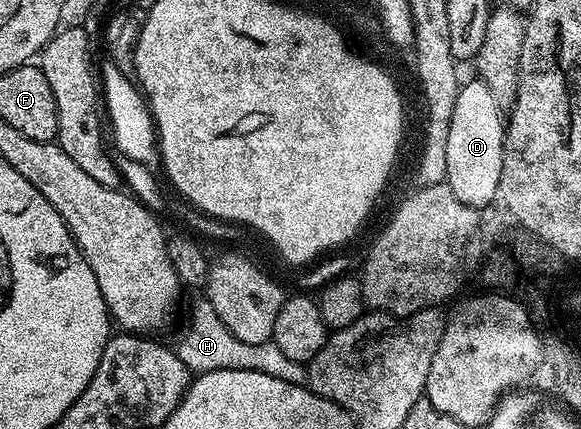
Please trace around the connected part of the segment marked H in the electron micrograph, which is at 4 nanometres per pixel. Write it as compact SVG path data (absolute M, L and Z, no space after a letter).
M202 297L200 301L190 311L190 320L186 323L186 328L182 331L182 336L176 344L176 352L180 361L192 373L204 371L215 371L216 369L244 369L246 372L258 372L267 374L280 381L287 381L289 384L304 385L308 379L308 369L303 363L291 361L284 356L280 347L273 340L260 342L255 345L240 341L240 337L232 337L216 317L216 309L212 309L209 299Z

